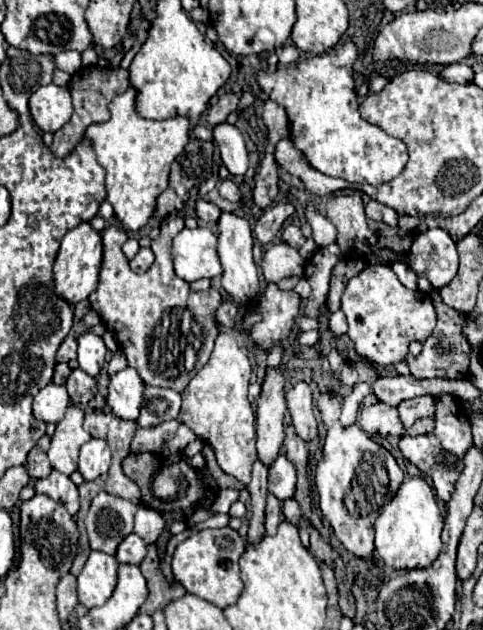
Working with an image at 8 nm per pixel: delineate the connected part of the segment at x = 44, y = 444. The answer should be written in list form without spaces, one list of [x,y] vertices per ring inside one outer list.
[[[44,435],[40,437],[40,441],[32,447],[32,451],[28,453],[28,459],[26,459],[26,469],[28,469],[28,475],[32,479],[44,479],[50,475],[52,467],[48,463],[48,457],[46,457],[46,451],[50,447],[50,437]]]

